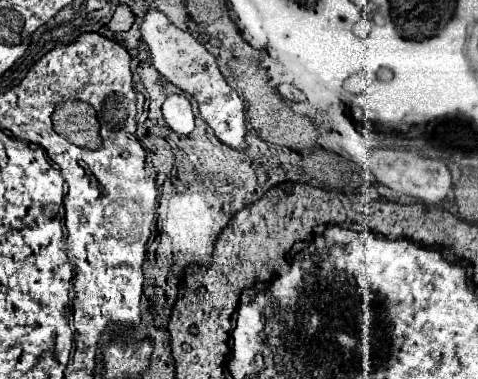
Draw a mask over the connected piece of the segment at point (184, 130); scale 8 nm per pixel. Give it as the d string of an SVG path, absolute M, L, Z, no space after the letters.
M168 96L162 104L162 114L176 134L190 134L194 130L194 114L186 96Z

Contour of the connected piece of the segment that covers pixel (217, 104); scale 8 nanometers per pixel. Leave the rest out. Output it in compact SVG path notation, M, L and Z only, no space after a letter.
M148 10L142 22L142 40L148 46L152 54L154 68L172 84L188 92L190 96L196 98L198 108L202 112L202 118L208 122L208 126L214 130L216 138L232 148L244 148L244 136L246 136L246 126L244 126L244 100L238 96L236 90L232 90L222 72L218 70L216 58L188 32L182 32L176 28L162 12L158 10Z

